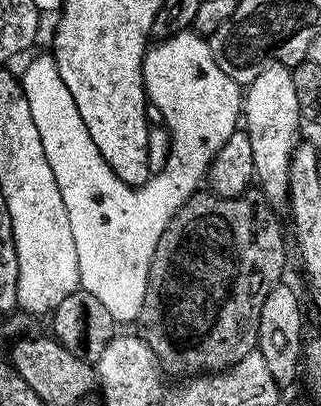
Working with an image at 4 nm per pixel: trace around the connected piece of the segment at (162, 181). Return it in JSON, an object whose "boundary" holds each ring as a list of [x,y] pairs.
{"boundary":[[[183,29],[177,35],[172,35],[168,39],[155,42],[147,50],[142,62],[142,76],[144,77],[144,85],[146,86],[147,100],[154,103],[162,114],[161,122],[168,132],[168,139],[170,135],[171,151],[170,160],[166,163],[166,171],[160,172],[159,175],[158,172],[151,174],[148,182],[143,184],[142,187],[130,187],[124,181],[120,181],[120,177],[116,177],[116,173],[112,171],[108,165],[108,161],[104,161],[104,157],[100,155],[100,149],[96,149],[96,145],[92,141],[92,133],[88,133],[88,125],[84,125],[84,121],[80,117],[80,109],[76,109],[76,101],[72,101],[72,93],[68,93],[68,85],[64,85],[64,77],[60,77],[60,69],[56,69],[56,61],[53,54],[39,53],[32,65],[29,66],[28,71],[20,78],[22,88],[24,89],[24,97],[28,101],[28,109],[32,109],[32,121],[36,121],[36,130],[40,133],[40,145],[44,145],[44,157],[48,157],[48,166],[52,169],[56,185],[60,189],[60,197],[64,197],[64,206],[68,209],[68,221],[72,225],[72,241],[76,241],[76,254],[79,258],[81,290],[92,293],[92,297],[96,297],[96,301],[100,301],[104,305],[104,309],[108,309],[108,313],[113,317],[115,324],[118,325],[122,325],[122,323],[133,324],[137,320],[138,314],[142,312],[144,293],[148,285],[150,262],[154,256],[156,245],[164,233],[167,222],[203,186],[214,155],[232,137],[234,132],[239,130],[240,120],[244,115],[243,88],[236,81],[232,81],[232,77],[228,77],[228,73],[224,73],[224,69],[220,69],[220,65],[216,65],[216,61],[212,57],[212,49],[209,42],[193,29]]]}

